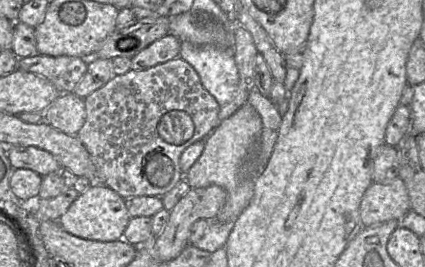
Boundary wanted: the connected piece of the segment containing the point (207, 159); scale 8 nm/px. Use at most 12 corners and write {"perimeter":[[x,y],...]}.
{"perimeter":[[245,103],[205,139],[184,175],[192,189],[217,185],[226,202],[212,222],[235,222],[255,182],[243,162],[260,115]]}

